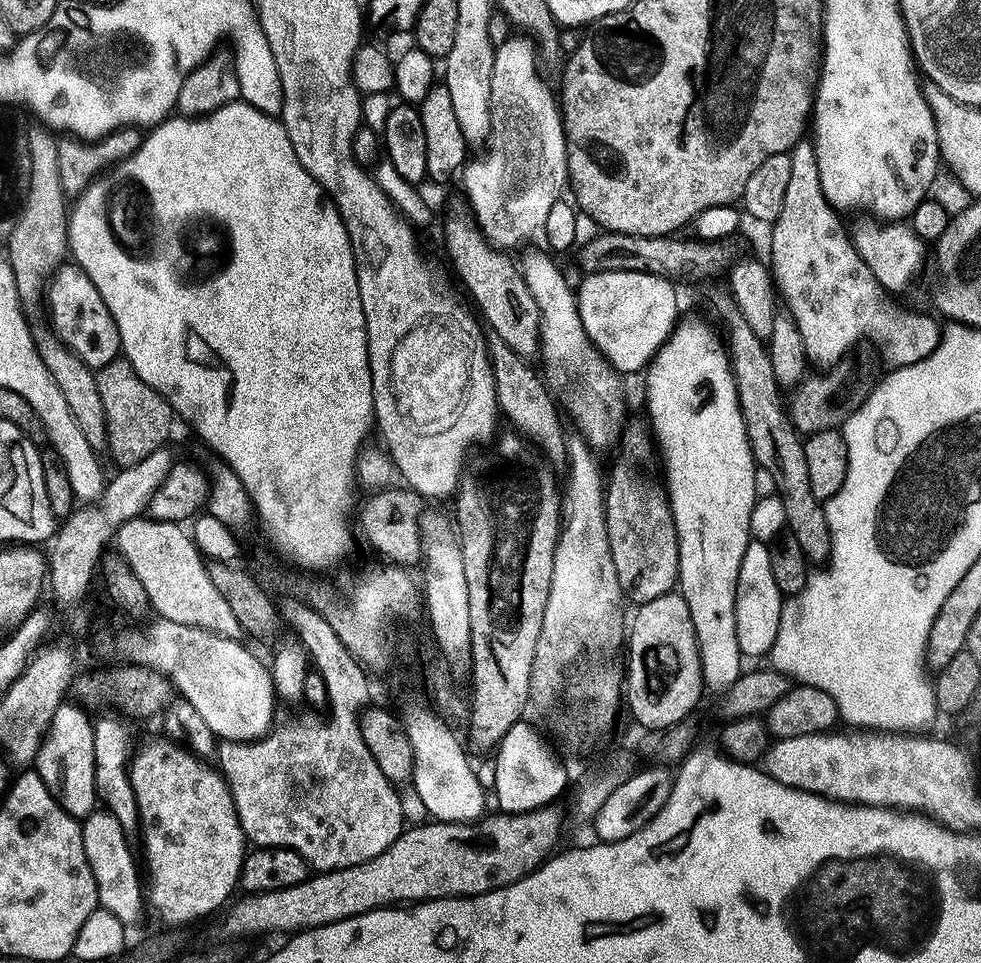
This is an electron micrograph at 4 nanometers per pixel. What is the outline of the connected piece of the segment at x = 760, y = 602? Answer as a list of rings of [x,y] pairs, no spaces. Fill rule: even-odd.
[[[749,539],[746,554],[742,554],[740,587],[738,589],[738,623],[741,657],[764,656],[771,653],[774,638],[778,638],[778,622],[785,597],[781,596],[774,574],[770,571],[770,550],[763,540]]]

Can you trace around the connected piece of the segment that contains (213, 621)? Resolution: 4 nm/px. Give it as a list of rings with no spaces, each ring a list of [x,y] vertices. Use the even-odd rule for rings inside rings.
[[[151,518],[128,520],[116,532],[115,551],[124,557],[124,561],[134,570],[138,582],[148,595],[151,611],[161,620],[178,622],[182,626],[194,626],[231,640],[240,640],[242,633],[238,618],[230,610],[226,598],[218,594],[214,582],[210,582],[208,564],[195,539],[183,532],[179,523],[155,521]],[[220,608],[220,616],[216,616]],[[208,612],[208,616],[204,616]],[[208,620],[208,624],[204,624]]]

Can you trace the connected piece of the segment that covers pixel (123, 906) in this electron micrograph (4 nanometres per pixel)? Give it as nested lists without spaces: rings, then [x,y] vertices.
[[[97,810],[83,817],[82,846],[86,846],[86,862],[90,862],[90,870],[94,874],[99,907],[105,908],[110,914],[114,914],[114,918],[118,918],[118,922],[122,922],[126,926],[132,926],[132,924],[139,922],[140,911],[145,911],[146,900],[142,895],[141,873],[139,876],[136,873],[135,866],[128,864],[128,840],[130,840],[129,833],[124,831],[122,822],[118,822],[118,818],[114,818],[114,814],[110,814],[106,810]]]

